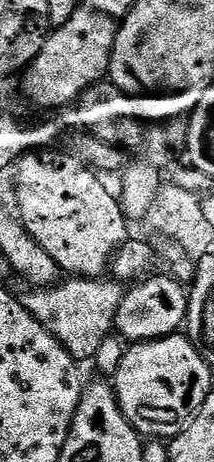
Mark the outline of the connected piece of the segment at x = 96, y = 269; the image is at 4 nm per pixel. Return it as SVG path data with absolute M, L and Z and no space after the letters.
M57 151L30 154L16 165L16 211L35 242L55 258L62 273L73 278L104 277L121 245L130 239L130 225L121 211L120 199L109 193L101 181L104 179L68 151Z

